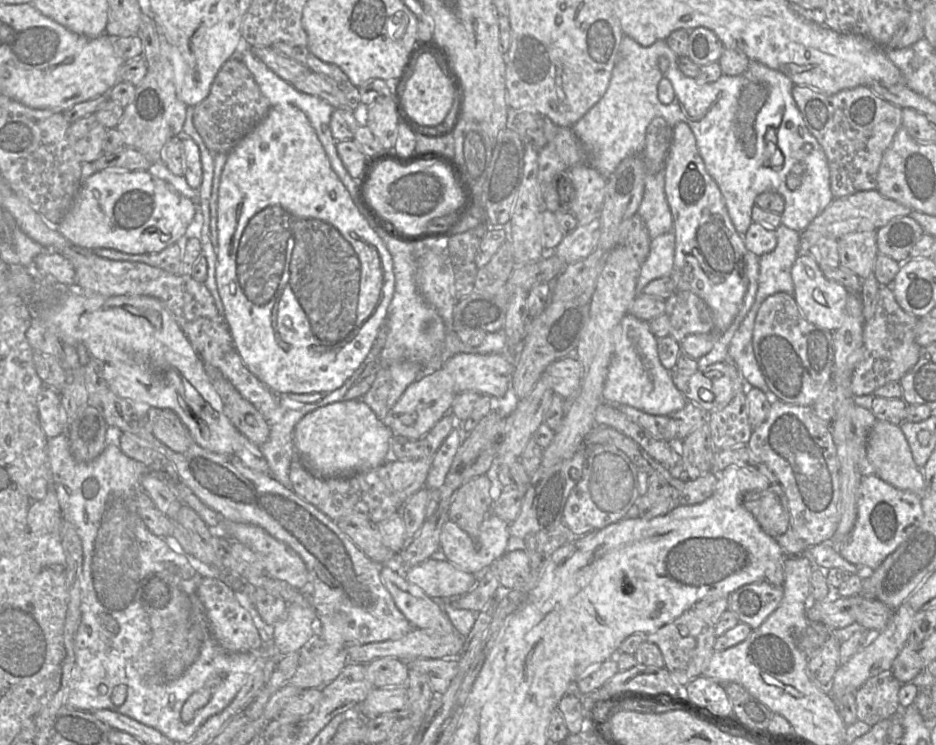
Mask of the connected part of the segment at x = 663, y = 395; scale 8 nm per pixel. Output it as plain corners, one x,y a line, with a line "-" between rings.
627,313
614,327
612,337
614,350
603,387
604,402
612,405
629,405
652,415
667,415
685,407
687,399
673,383
671,371
667,370
659,360
658,339
651,332
648,321
641,320
631,313

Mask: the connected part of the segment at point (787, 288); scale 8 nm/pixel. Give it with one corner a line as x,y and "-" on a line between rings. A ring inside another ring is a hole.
783,225
779,226
775,233
775,249
759,257
758,287
752,305
756,302
760,302
761,305
767,297
779,292
791,296
794,293
791,270
801,255
800,233

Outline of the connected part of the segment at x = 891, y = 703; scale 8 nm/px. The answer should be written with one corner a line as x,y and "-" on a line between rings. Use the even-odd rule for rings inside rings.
886,670
868,679
856,692
857,718
870,726
891,718
900,711
899,690
902,683
894,676
892,670

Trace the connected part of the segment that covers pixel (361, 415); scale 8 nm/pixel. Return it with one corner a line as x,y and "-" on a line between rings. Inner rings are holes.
362,400
339,401
305,415
294,430
297,458
321,478
351,477
384,464
391,457
393,432

